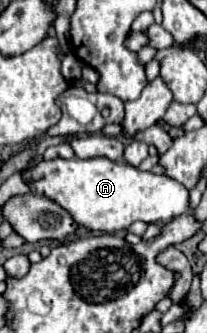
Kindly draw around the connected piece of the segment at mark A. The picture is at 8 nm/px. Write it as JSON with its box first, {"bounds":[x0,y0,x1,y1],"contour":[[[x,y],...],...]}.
{"bounds":[24,158,190,232],"contour":[[[108,158],[42,160],[34,170],[24,172],[24,178],[30,178],[30,186],[38,194],[58,202],[80,226],[94,232],[126,230],[138,220],[146,224],[168,224],[190,212],[188,190],[178,180],[142,172],[126,162],[112,162]]]}

